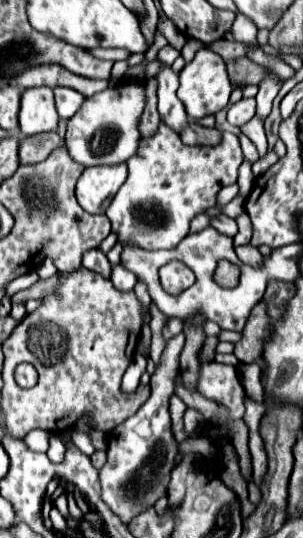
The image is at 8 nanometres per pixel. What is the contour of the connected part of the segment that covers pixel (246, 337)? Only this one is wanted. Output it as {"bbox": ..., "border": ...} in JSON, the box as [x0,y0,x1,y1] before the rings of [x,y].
{"bbox":[234,302,270,362],"border":[[[258,302],[258,306],[252,310],[246,328],[242,330],[242,338],[234,344],[234,356],[244,362],[256,362],[262,354],[262,340],[266,336],[270,318],[264,314],[264,302]]]}

